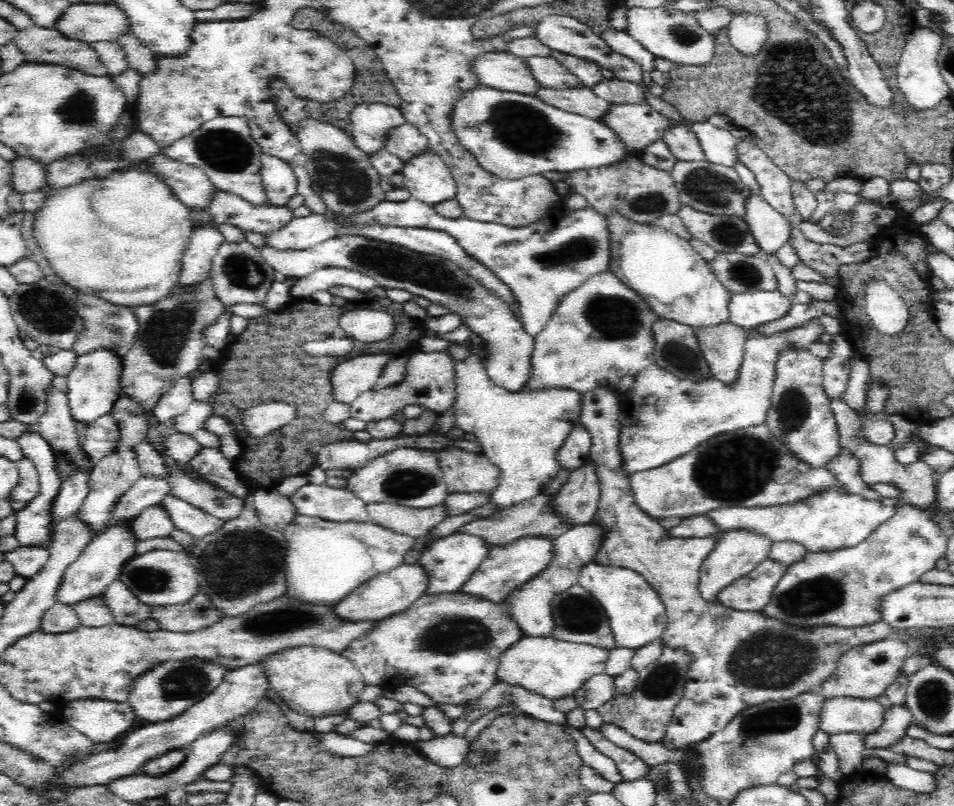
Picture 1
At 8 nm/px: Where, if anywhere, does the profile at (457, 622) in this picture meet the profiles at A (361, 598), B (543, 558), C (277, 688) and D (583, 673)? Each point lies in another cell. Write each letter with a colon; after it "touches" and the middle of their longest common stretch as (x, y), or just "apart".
A: touches (403, 610)
B: touches (479, 597)
C: touches (356, 667)
D: touches (499, 655)

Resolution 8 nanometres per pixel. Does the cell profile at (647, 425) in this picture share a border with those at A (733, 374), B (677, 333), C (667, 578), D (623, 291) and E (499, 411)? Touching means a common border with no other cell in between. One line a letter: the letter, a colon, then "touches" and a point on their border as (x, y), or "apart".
A: touches (739, 369)
B: touches (677, 376)
C: touches (617, 440)
D: touches (644, 366)
E: apart

